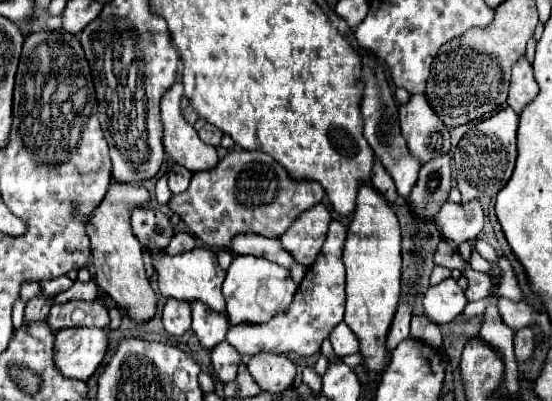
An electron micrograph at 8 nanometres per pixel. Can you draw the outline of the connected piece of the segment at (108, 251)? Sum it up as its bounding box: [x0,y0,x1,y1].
[85,182,157,322]

